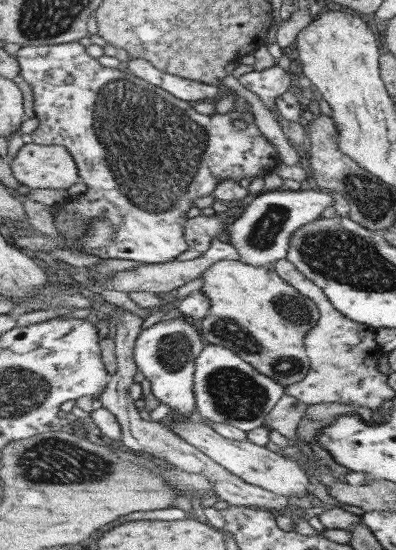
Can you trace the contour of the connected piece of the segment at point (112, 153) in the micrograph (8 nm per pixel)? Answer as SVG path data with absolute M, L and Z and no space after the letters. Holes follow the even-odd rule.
M79 42L51 44L49 46L24 46L20 48L16 56L19 59L19 63L21 63L20 75L27 80L27 83L34 90L34 109L36 117L40 120L39 128L31 134L34 140L33 143L49 147L60 145L67 148L80 169L82 182L87 186L87 190L83 194L73 198L69 197L58 206L52 208L53 222L58 232L65 232L65 228L78 228L78 226L80 226L80 230L89 229L91 227L91 224L89 224L91 217L107 217L107 219L111 219L115 229L117 229L117 238L115 238L111 246L107 246L103 250L93 250L93 255L97 255L100 258L137 260L137 262L143 262L143 264L161 264L175 260L177 256L181 256L183 252L191 249L187 238L185 238L185 225L189 220L187 212L191 210L193 200L197 200L199 196L213 196L217 184L225 179L239 181L241 178L245 178L251 182L253 176L257 176L262 170L265 170L265 172L271 171L273 167L281 163L281 157L277 148L258 129L253 106L248 101L243 112L233 108L227 114L219 114L218 112L212 115L199 114L199 112L195 111L193 105L191 106L186 100L173 96L167 90L154 86L131 73L127 74L127 72L122 72L122 70L117 70L117 68L104 66L99 62L99 59L89 56L85 46L79 44ZM235 120L243 120L247 126L237 128Z

